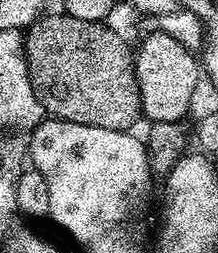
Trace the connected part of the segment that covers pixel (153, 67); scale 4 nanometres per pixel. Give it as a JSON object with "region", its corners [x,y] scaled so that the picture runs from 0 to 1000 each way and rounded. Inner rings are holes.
{"region":[[[729,119],[697,130],[615,206],[628,348],[642,360],[642,439],[679,455],[683,478],[839,478],[881,411],[881,375],[899,364],[899,328],[927,316],[927,269],[890,225],[885,194],[835,182],[780,134]]]}

